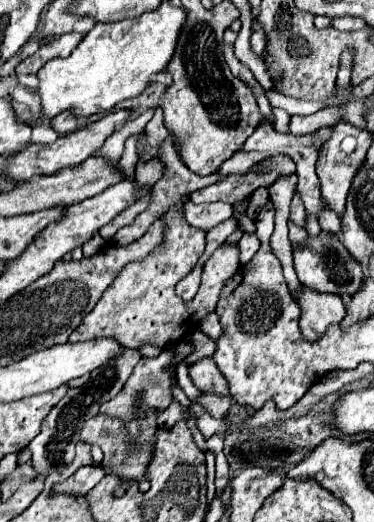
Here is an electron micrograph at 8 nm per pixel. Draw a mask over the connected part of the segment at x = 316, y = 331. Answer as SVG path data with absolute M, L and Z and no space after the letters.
M302 287L300 291L298 305L302 309L302 315L300 315L302 337L310 343L318 341L330 325L340 323L346 315L344 303L338 295L314 293L314 291L308 291L306 287Z

